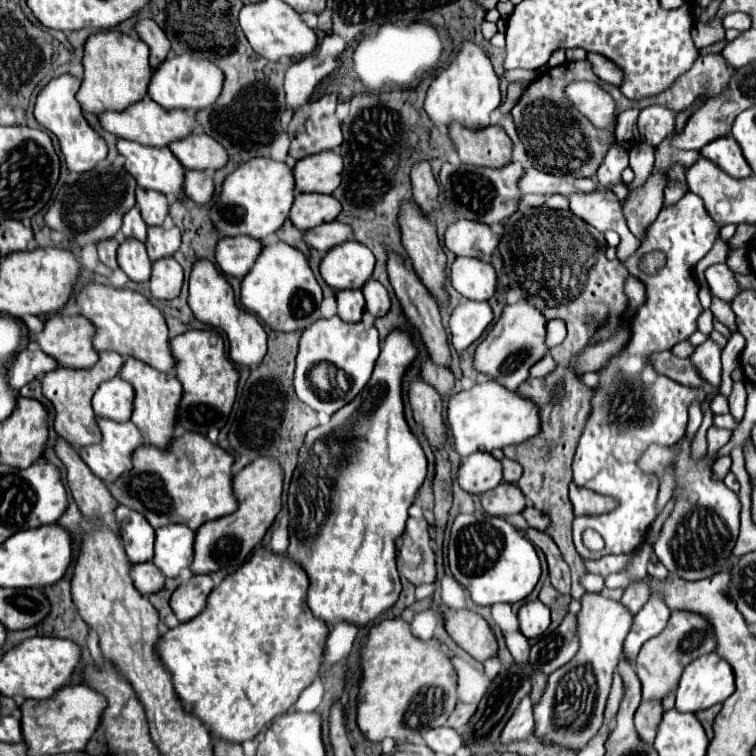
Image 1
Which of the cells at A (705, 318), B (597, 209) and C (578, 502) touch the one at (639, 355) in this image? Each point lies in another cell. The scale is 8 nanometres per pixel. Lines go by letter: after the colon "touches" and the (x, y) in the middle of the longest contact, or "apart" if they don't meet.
A: touches (697, 318)
B: touches (633, 253)
C: touches (598, 494)

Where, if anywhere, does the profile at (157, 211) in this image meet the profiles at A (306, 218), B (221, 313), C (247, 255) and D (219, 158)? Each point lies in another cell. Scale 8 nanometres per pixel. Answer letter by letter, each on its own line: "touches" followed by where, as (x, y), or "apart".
A: apart
B: apart
C: apart
D: apart

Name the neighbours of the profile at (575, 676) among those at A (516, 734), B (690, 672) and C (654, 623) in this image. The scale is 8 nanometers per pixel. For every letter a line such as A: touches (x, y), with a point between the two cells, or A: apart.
A: touches (533, 719)
B: apart
C: touches (626, 635)

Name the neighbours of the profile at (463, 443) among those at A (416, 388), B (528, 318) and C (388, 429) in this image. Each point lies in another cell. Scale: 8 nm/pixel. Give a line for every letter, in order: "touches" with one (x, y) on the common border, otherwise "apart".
A: touches (446, 427)
B: touches (503, 386)
C: apart

